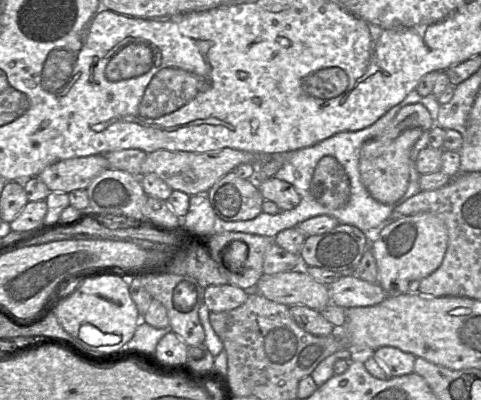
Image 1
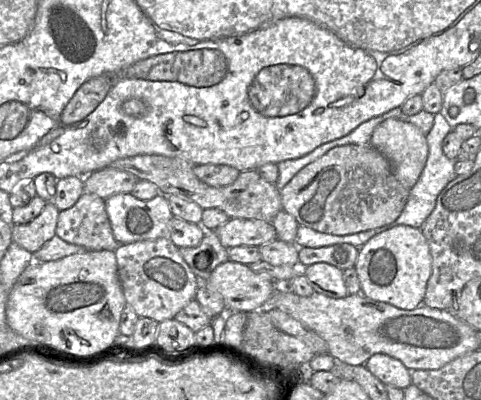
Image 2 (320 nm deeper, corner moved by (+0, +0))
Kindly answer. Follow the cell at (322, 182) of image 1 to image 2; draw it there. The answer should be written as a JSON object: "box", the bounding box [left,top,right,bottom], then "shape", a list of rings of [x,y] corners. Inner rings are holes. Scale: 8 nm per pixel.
{"box":[280,145,410,235],"shape":[[[371,145],[338,146],[302,168],[280,190],[282,210],[293,215],[298,224],[332,235],[350,235],[393,223],[401,215],[410,190],[395,177],[389,160]]]}

